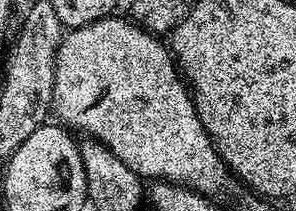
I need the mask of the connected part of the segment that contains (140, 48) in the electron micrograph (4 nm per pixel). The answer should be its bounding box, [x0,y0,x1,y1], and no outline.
[51,16,235,195]

